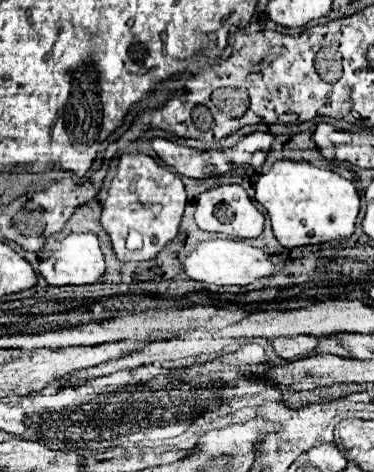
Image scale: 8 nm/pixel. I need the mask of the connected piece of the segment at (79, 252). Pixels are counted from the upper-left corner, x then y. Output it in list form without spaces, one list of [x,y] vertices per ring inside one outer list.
[[[69,234],[59,240],[53,258],[41,262],[41,276],[51,286],[101,282],[105,260],[95,234]]]

